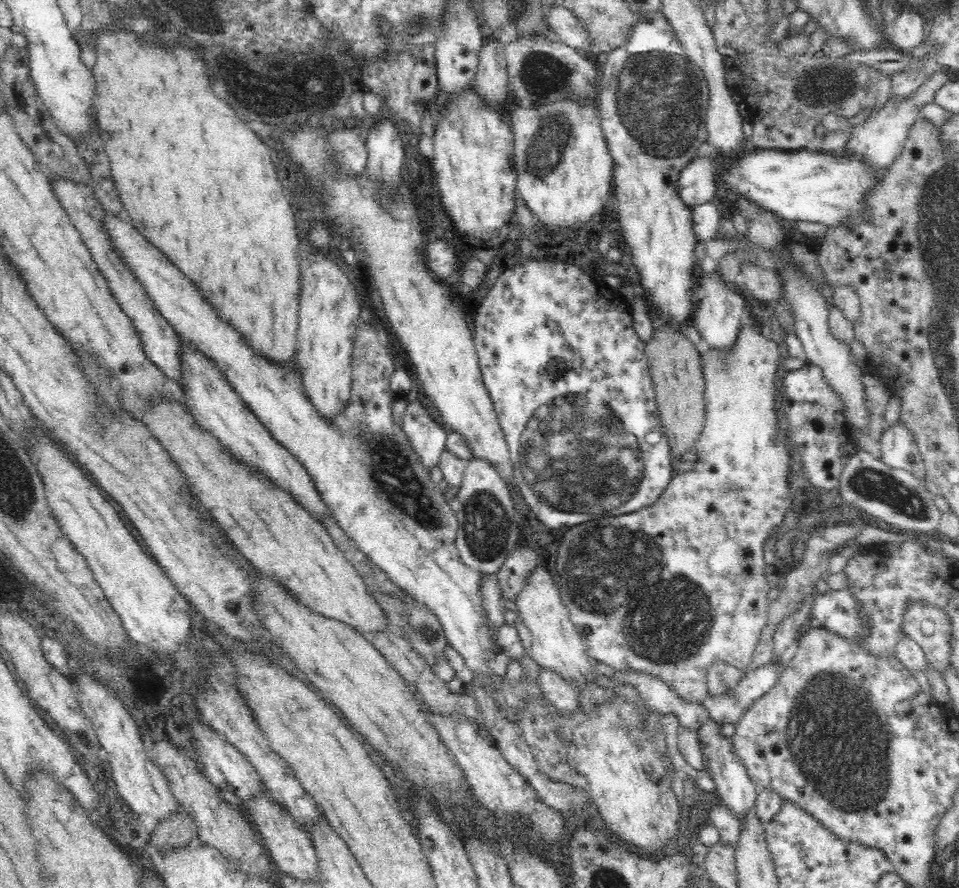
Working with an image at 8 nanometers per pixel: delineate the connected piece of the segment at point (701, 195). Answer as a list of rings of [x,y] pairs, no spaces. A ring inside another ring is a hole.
[[[712,156],[694,158],[688,168],[682,172],[680,187],[682,188],[682,199],[690,207],[698,204],[711,202],[718,190],[718,176],[721,173]]]

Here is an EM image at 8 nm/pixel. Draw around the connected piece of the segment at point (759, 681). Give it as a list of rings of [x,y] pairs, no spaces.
[[[774,665],[762,666],[749,671],[747,676],[728,692],[708,692],[702,705],[708,716],[720,724],[737,725],[750,707],[759,701],[777,683],[782,668]]]

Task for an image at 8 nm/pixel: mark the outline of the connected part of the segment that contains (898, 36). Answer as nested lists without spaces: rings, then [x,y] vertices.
[[[912,8],[899,10],[888,31],[890,44],[894,44],[898,52],[909,56],[913,48],[918,48],[922,42],[927,43],[924,26],[922,16],[913,11]]]

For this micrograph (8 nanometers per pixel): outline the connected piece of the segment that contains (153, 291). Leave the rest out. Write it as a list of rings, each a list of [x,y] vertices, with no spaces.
[[[106,213],[105,222],[109,223],[110,234],[113,234],[113,238],[116,238],[117,246],[121,249],[121,254],[124,254],[125,261],[133,267],[134,273],[142,280],[142,285],[149,291],[150,296],[155,300],[158,310],[170,321],[170,324],[175,330],[181,331],[181,334],[185,338],[188,338],[190,342],[196,342],[197,346],[201,347],[201,350],[205,350],[205,353],[217,361],[218,366],[224,371],[224,374],[229,378],[229,381],[233,383],[234,388],[242,395],[242,398],[249,404],[249,407],[258,415],[258,418],[264,423],[264,426],[272,432],[274,438],[278,439],[286,448],[294,455],[298,457],[298,460],[304,465],[304,468],[308,471],[314,488],[318,491],[318,496],[322,499],[322,504],[326,507],[327,512],[330,512],[332,516],[338,521],[340,528],[354,541],[354,544],[360,549],[368,558],[370,558],[376,565],[383,569],[392,582],[401,589],[413,594],[416,600],[420,603],[427,605],[430,609],[434,610],[434,613],[440,619],[440,623],[443,625],[443,630],[446,634],[446,639],[451,647],[453,647],[460,655],[465,659],[466,670],[474,671],[476,677],[480,677],[480,681],[486,681],[491,673],[486,666],[486,661],[489,658],[495,656],[495,650],[489,648],[489,631],[485,626],[483,620],[483,610],[481,609],[480,595],[478,595],[478,580],[480,580],[480,572],[468,566],[459,555],[457,549],[457,532],[459,531],[460,521],[458,520],[457,513],[452,510],[448,499],[446,500],[447,492],[442,492],[440,485],[432,480],[430,475],[430,467],[426,466],[417,450],[414,448],[413,442],[403,429],[402,416],[397,414],[396,400],[398,396],[390,390],[390,377],[395,371],[394,368],[394,351],[390,347],[388,341],[385,340],[383,330],[376,326],[370,326],[362,319],[358,319],[354,326],[354,340],[352,340],[352,348],[350,348],[350,376],[351,376],[351,390],[348,400],[344,402],[344,406],[336,412],[336,414],[322,414],[318,407],[313,403],[313,399],[309,395],[309,390],[305,387],[303,376],[299,370],[297,364],[296,352],[286,359],[270,358],[268,354],[262,354],[260,350],[257,350],[256,346],[249,341],[249,338],[245,337],[245,334],[233,323],[230,322],[225,315],[221,314],[221,311],[217,309],[217,306],[205,295],[198,284],[194,283],[190,277],[186,276],[178,266],[176,266],[166,254],[162,252],[157,246],[154,246],[148,239],[138,232],[138,229],[129,219],[118,219],[110,216]]]

